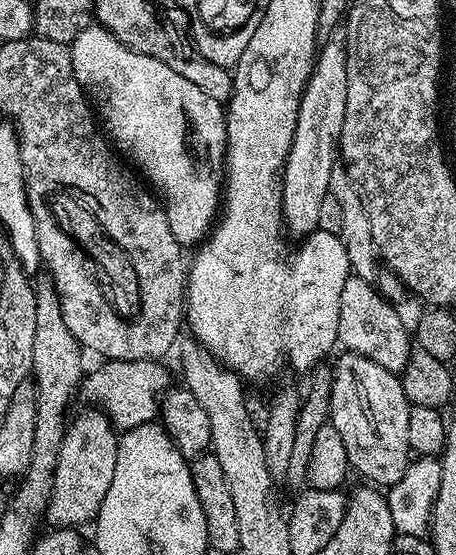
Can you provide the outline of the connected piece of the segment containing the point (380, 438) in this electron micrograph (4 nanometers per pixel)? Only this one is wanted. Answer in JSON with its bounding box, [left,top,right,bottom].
[329,353,411,489]

